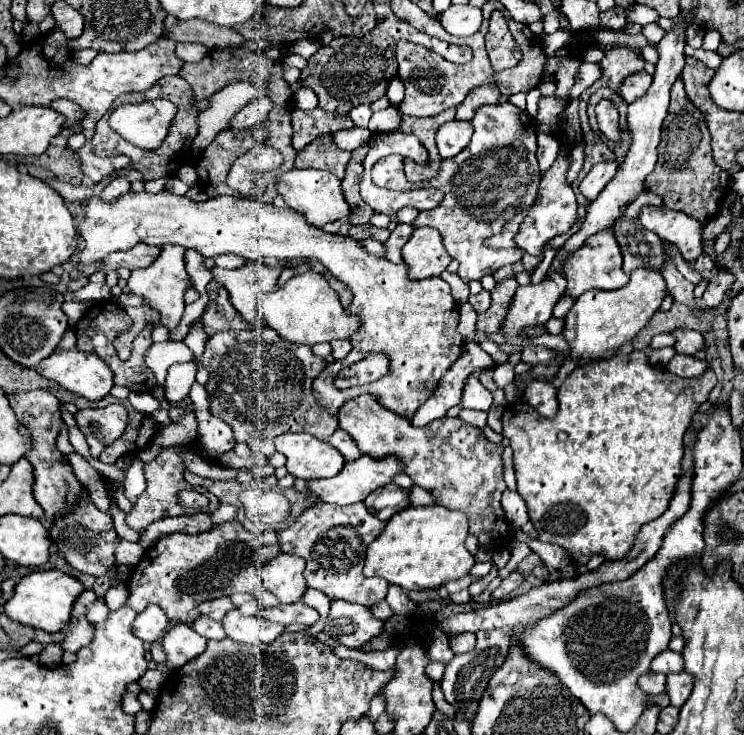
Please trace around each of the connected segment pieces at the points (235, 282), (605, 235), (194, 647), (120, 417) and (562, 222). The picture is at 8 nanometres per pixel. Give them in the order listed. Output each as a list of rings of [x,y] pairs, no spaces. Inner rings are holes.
[[[248,261],[240,269],[212,269],[212,279],[226,287],[230,303],[244,317],[244,321],[262,327],[264,319],[260,317],[258,299],[260,295],[272,293],[276,289],[276,279],[280,275],[278,267],[268,267],[260,261]]]
[[[602,229],[600,233],[594,233],[592,237],[588,237],[588,241],[576,253],[570,253],[568,257],[564,257],[562,275],[568,281],[564,295],[568,295],[572,299],[580,297],[588,289],[612,291],[612,289],[624,287],[628,283],[628,275],[624,275],[624,271],[622,271],[622,251],[614,237],[614,229]]]
[[[178,623],[164,635],[162,645],[166,651],[166,665],[170,669],[180,669],[184,663],[204,653],[206,639],[196,635],[190,625]]]
[[[120,403],[108,405],[104,409],[84,409],[84,411],[78,411],[74,417],[76,417],[78,429],[84,433],[86,441],[90,445],[90,455],[94,459],[100,457],[102,443],[100,443],[98,437],[94,437],[92,429],[90,429],[90,423],[98,423],[102,429],[124,429],[126,423],[128,423],[126,407],[120,405]]]
[[[556,133],[558,141],[560,141],[560,153],[554,161],[554,165],[542,175],[542,181],[540,181],[540,191],[538,191],[538,197],[540,201],[536,205],[532,205],[528,209],[528,215],[524,219],[524,223],[520,225],[520,231],[518,235],[514,237],[516,245],[530,253],[530,255],[538,255],[542,245],[556,237],[556,235],[562,235],[566,233],[578,219],[578,201],[576,201],[576,195],[572,191],[572,185],[566,181],[566,175],[568,175],[568,169],[570,169],[570,149],[568,149],[568,141],[566,141],[566,135],[564,133]]]

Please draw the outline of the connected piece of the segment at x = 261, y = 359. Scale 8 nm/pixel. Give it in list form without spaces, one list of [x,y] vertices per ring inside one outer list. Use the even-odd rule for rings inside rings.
[[[220,331],[206,341],[202,355],[204,367],[210,371],[206,385],[210,397],[210,413],[234,431],[236,441],[248,443],[260,457],[274,453],[274,437],[288,433],[310,433],[326,441],[336,429],[338,421],[320,403],[310,385],[326,369],[326,359],[316,357],[308,345],[292,345],[276,335],[276,343],[254,343],[260,339],[256,331]]]

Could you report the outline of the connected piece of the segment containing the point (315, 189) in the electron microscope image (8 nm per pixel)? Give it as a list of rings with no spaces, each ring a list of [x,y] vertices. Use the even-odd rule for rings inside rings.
[[[292,169],[288,173],[278,175],[278,193],[280,197],[290,205],[290,209],[302,213],[308,223],[322,227],[330,221],[338,219],[348,219],[352,209],[348,201],[344,199],[344,193],[340,189],[340,179],[332,175],[330,171],[320,171],[320,169]]]

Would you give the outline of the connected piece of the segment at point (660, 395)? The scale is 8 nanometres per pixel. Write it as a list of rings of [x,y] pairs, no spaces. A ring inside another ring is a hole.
[[[632,351],[628,355],[616,353],[612,357],[604,357],[600,361],[588,363],[588,365],[578,365],[558,389],[560,409],[558,409],[558,415],[554,419],[540,417],[526,401],[518,401],[518,403],[508,405],[508,409],[504,409],[504,415],[502,415],[502,425],[504,425],[502,437],[510,439],[510,447],[514,451],[514,469],[516,469],[516,479],[518,479],[518,493],[522,495],[522,499],[528,505],[530,521],[538,529],[538,539],[564,547],[578,567],[584,567],[592,555],[602,555],[610,561],[622,559],[632,549],[632,545],[636,541],[636,533],[642,529],[642,525],[660,517],[668,509],[670,499],[672,499],[674,489],[676,489],[676,483],[682,475],[680,461],[684,455],[684,445],[682,445],[684,433],[692,421],[692,415],[698,411],[698,407],[704,401],[708,401],[708,393],[714,389],[714,385],[716,385],[716,373],[712,369],[706,369],[700,377],[682,379],[664,367],[650,365],[644,351]]]

